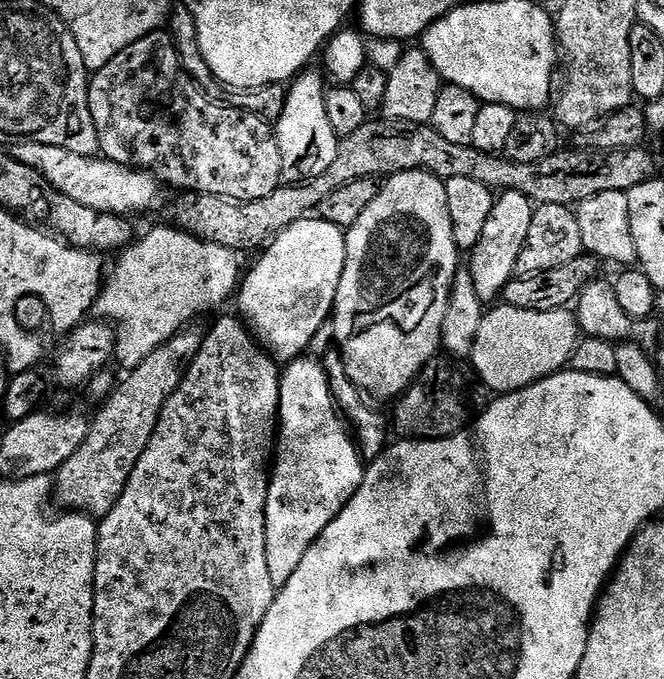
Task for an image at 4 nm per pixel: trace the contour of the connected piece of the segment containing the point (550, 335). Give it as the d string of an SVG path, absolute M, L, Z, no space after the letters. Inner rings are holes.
M501 303L485 311L472 347L470 364L489 393L517 392L555 372L565 371L581 336L576 313L568 308L539 312L518 310Z

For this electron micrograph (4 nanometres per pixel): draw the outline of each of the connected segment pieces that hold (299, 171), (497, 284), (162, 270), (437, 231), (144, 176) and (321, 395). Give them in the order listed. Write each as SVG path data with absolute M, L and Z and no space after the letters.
M305 70L291 81L286 106L274 124L278 150L282 154L281 179L286 182L318 178L318 174L322 174L322 170L334 162L334 154L338 154L340 140L334 134L334 126L330 126L330 118L326 115L326 80L319 71L312 71Z
M500 192L496 196L496 205L494 210L490 210L490 218L482 229L482 238L478 238L478 246L474 246L470 253L470 259L472 259L470 271L474 278L474 290L478 290L480 300L499 301L504 295L506 285L516 276L518 254L522 254L526 234L530 234L533 211L532 201L522 194Z
M175 226L168 228L152 228L144 237L137 239L119 253L120 261L116 269L107 273L100 290L100 297L96 299L95 315L105 322L111 322L116 328L115 359L125 360L127 367L138 367L158 346L162 346L174 334L189 327L195 316L224 304L233 299L238 285L242 280L240 272L241 257L234 250L226 250L226 246L216 246L205 240L194 238L190 234L181 232Z
M425 171L387 177L374 202L366 206L362 218L346 233L345 270L330 317L336 335L334 344L342 354L342 362L346 362L346 374L361 392L369 397L399 398L441 351L442 322L446 322L456 275L462 271L462 253L454 242L444 181Z
M29 139L15 141L11 145L10 155L22 162L22 166L36 170L49 189L61 192L66 198L74 198L74 202L82 206L90 206L90 210L128 218L131 212L150 211L160 200L160 181L151 172L142 172L127 164L74 154L70 150L62 150L62 146L46 146Z
M306 359L288 364L280 377L278 435L266 498L266 566L277 590L290 582L306 550L354 498L366 467L353 433L336 407L323 363Z

